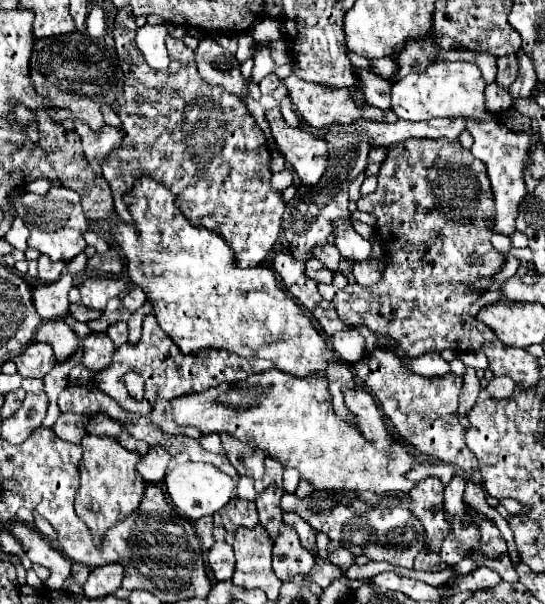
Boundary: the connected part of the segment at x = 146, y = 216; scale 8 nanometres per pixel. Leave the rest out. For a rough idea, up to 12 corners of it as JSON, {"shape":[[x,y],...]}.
{"shape":[[148,177],[110,229],[182,353],[204,347],[328,377],[350,363],[270,267],[236,267]]}

